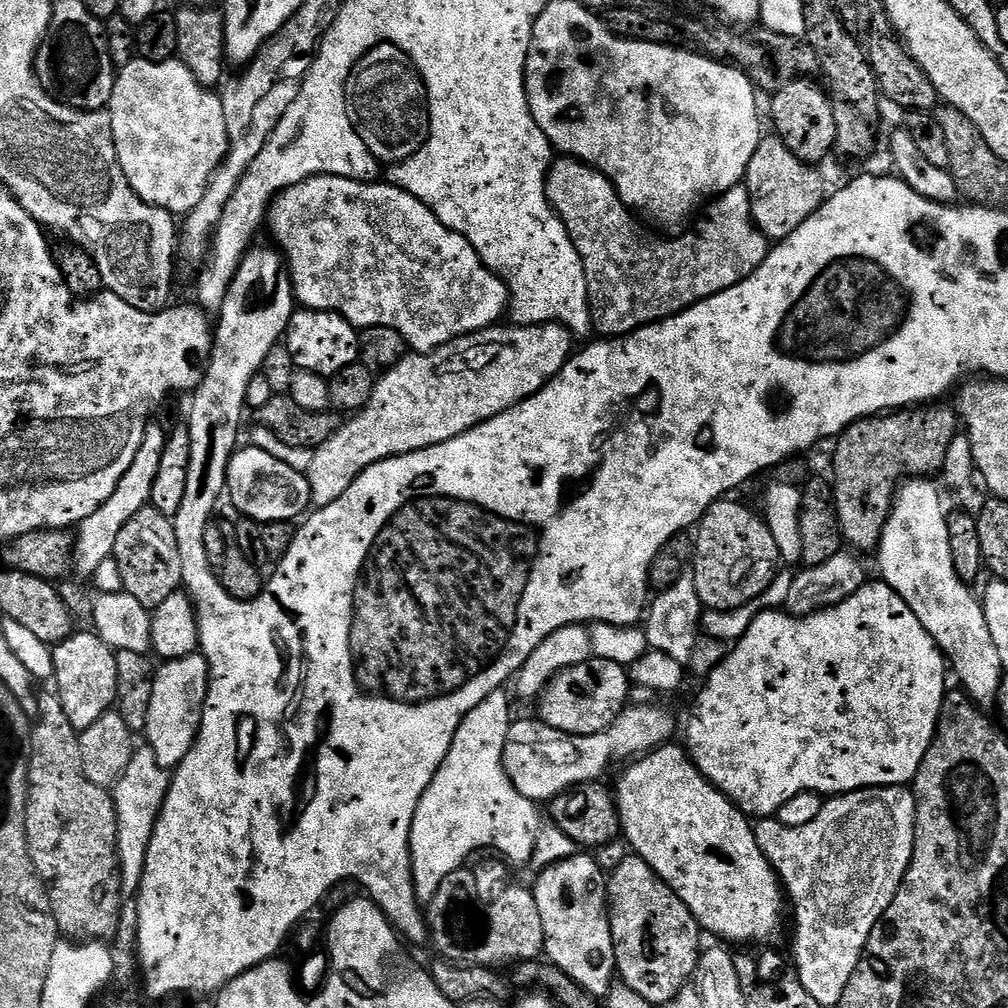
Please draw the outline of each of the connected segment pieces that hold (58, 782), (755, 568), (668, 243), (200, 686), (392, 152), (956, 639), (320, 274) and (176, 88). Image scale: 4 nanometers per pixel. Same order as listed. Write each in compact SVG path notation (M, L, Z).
M49 695L49 700L41 699L39 701L38 719L35 721L32 730L32 739L30 741L30 753L27 757L28 774L26 777L26 803L24 805L24 825L26 826L26 838L28 839L28 853L32 859L32 864L36 868L36 875L40 877L45 888L48 889L48 907L50 915L55 918L57 929L64 932L65 937L79 938L81 941L90 940L107 941L107 936L112 936L116 932L116 927L120 924L120 900L122 901L122 889L120 886L120 866L121 861L116 859L116 804L112 801L112 792L106 788L100 788L86 774L80 765L80 737L78 730L66 718L62 710L62 702L59 696Z
M718 500L704 511L694 535L694 559L690 564L697 596L705 609L713 612L728 612L740 608L752 600L759 600L762 593L772 585L778 565L781 563L778 546L768 525L759 515L755 516L747 503L735 504L727 500Z
M561 155L553 159L548 170L548 200L582 258L592 322L595 331L600 331L599 335L604 338L627 336L637 328L645 328L647 324L684 312L722 290L730 290L730 286L738 286L738 282L747 280L754 270L758 270L758 266L762 266L770 251L768 237L762 234L752 218L752 199L744 186L737 186L715 197L695 221L696 229L677 240L663 240L650 229L643 228L636 221L639 219L632 209L621 202L613 184L598 169L571 156Z
M203 654L166 660L155 669L143 735L148 736L148 744L152 747L150 756L158 762L158 766L172 770L182 762L182 758L186 758L200 733L207 697L208 663Z
M379 44L365 51L348 76L346 106L356 133L381 165L401 164L428 143L428 132L432 128L428 86L408 53L398 46Z
M912 478L899 485L896 498L892 502L892 513L888 515L878 549L880 572L884 575L881 577L883 583L892 587L904 599L906 606L914 610L918 622L922 622L922 626L926 626L929 634L936 639L936 644L944 653L951 671L953 668L957 678L964 683L963 691L976 702L995 701L1006 670L998 658L998 646L990 636L990 626L986 624L983 603L978 599L977 593L975 596L971 592L972 588L955 570L950 552L950 532L947 529L949 513L944 510L940 492L931 484L932 482L928 478Z
M311 176L308 180L285 188L272 201L266 212L266 228L272 231L272 236L276 239L275 247L286 261L295 299L305 308L317 308L320 312L337 312L358 330L374 326L390 326L398 330L398 334L402 334L412 352L433 352L434 349L457 340L459 336L469 336L471 332L480 332L484 328L493 327L499 321L496 319L500 315L503 317L508 310L508 288L503 280L484 265L482 258L478 258L474 246L470 246L470 242L466 242L462 234L447 228L426 204L408 192L396 188L392 182L380 183L351 180L341 176Z
M133 58L125 68L119 69L116 77L116 85L114 86L114 94L110 98L106 111L108 115L112 117L112 141L116 147L116 157L122 166L122 174L126 174L126 182L130 182L130 186L133 190L137 192L147 204L164 208L167 212L173 214L187 214L190 210L194 210L194 206L198 206L198 202L202 202L202 194L206 190L210 178L215 174L221 162L224 161L224 155L228 152L226 114L222 110L222 102L220 101L219 95L217 95L215 91L200 85L195 80L194 74L177 58L163 60L157 64L149 60Z

